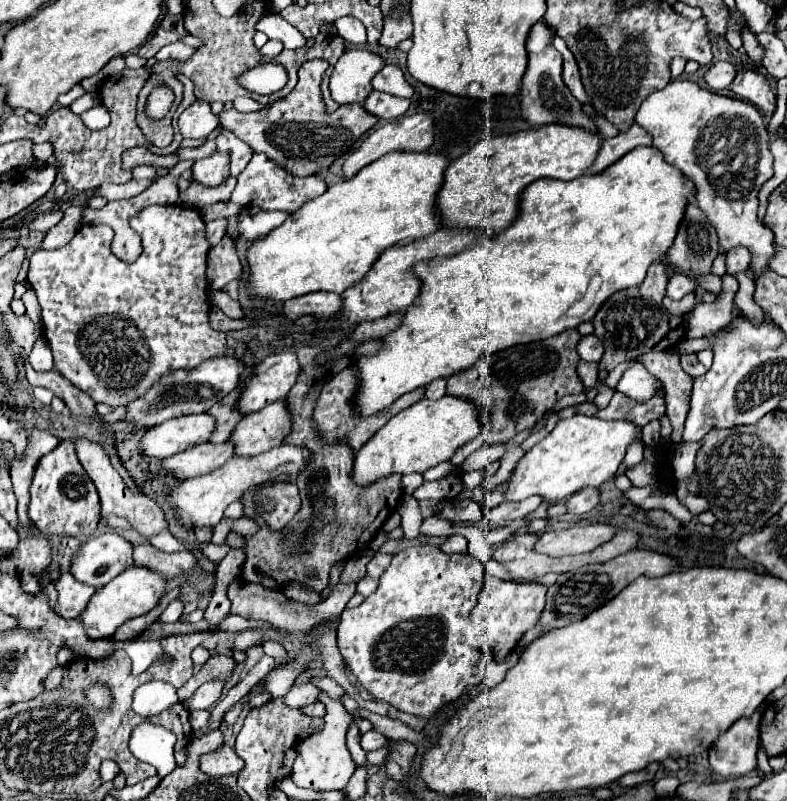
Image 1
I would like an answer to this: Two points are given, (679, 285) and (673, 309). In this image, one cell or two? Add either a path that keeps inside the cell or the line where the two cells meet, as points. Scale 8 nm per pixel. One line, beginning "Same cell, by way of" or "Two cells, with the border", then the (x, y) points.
Two cells, with the border (665, 297), (669, 297), (671, 298), (671, 300), (677, 301), (681, 300), (681, 298), (684, 298), (687, 294), (692, 293)

